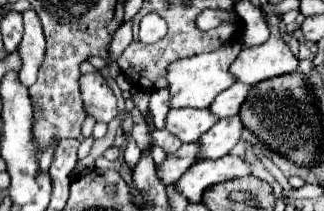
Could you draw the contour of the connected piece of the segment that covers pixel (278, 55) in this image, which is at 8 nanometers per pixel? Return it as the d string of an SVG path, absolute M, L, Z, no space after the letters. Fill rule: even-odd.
M268 16L266 20L270 28L268 42L254 48L244 48L230 66L230 74L236 82L252 86L274 76L296 72L298 68L298 58L290 52L278 32L278 18Z

